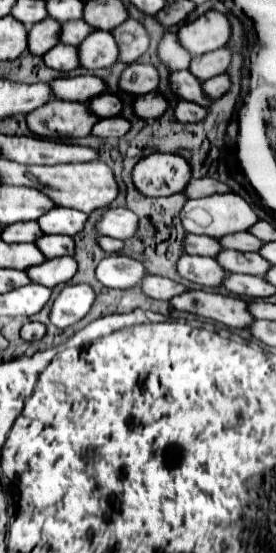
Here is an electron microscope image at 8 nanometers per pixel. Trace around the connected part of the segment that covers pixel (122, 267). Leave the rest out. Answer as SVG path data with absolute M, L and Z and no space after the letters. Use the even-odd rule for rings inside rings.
M120 255L104 257L96 267L96 279L102 285L112 287L112 289L136 287L144 275L146 273L144 273L142 263L128 257L120 257Z

